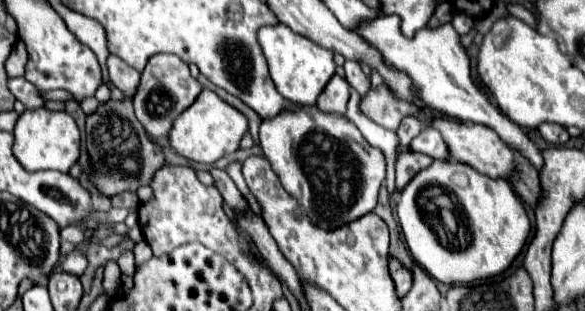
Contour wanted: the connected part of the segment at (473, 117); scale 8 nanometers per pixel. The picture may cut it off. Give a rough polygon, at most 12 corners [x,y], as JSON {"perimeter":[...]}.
{"perimeter":[[397,17],[357,29],[413,77],[431,109],[495,129],[537,171],[541,151],[473,83],[451,23],[401,37]]}

